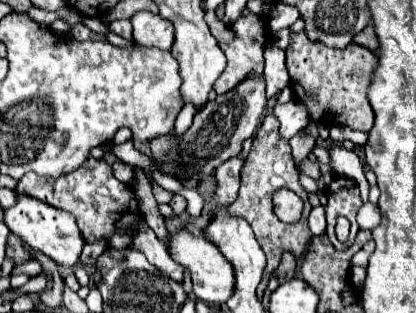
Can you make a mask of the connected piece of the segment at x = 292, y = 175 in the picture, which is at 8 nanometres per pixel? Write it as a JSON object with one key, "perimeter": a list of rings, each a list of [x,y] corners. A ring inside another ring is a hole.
{"perimeter":[[[268,113],[262,119],[260,127],[256,129],[256,135],[254,135],[254,141],[252,141],[252,151],[250,151],[248,159],[244,161],[240,177],[242,177],[242,183],[240,183],[238,199],[228,207],[228,212],[233,216],[236,215],[236,217],[244,217],[248,223],[252,223],[252,231],[254,231],[256,239],[258,239],[260,247],[264,249],[266,257],[268,257],[268,265],[264,269],[264,277],[262,277],[260,287],[258,287],[258,295],[262,297],[262,293],[268,287],[272,271],[280,263],[282,253],[290,251],[294,257],[300,257],[308,249],[308,245],[312,241],[312,233],[308,229],[308,213],[310,213],[312,205],[308,203],[306,191],[298,183],[298,169],[296,169],[296,163],[294,163],[294,159],[290,155],[290,145],[288,145],[288,141],[282,141],[282,137],[278,133],[278,119],[274,117],[274,113]],[[282,187],[288,187],[290,191],[294,191],[304,201],[304,211],[302,211],[302,217],[300,217],[298,223],[290,223],[290,225],[282,223],[274,215],[272,193],[282,189]]]}

